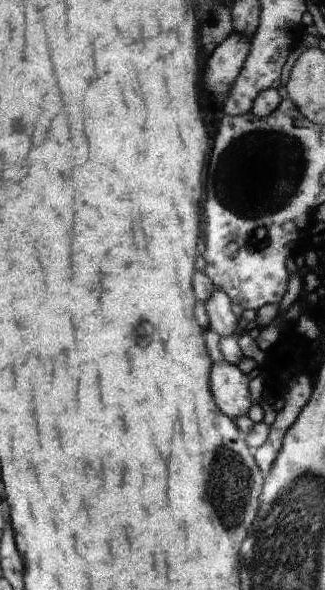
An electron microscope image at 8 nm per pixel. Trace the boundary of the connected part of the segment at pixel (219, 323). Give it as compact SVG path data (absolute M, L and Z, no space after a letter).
M216 288L204 304L209 317L209 327L220 337L232 335L231 332L237 324L238 317L232 313L231 304L229 295L220 288Z

